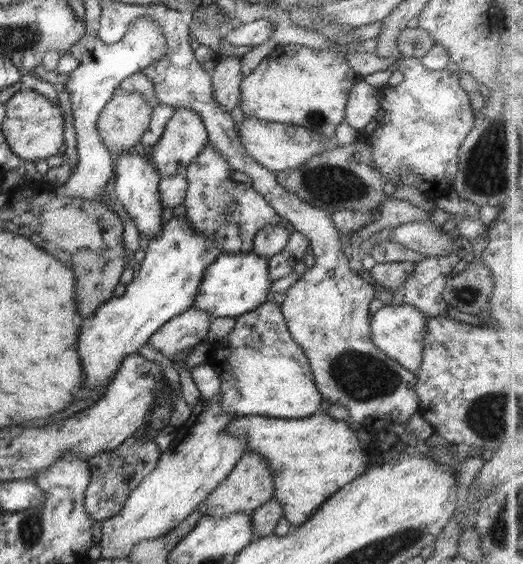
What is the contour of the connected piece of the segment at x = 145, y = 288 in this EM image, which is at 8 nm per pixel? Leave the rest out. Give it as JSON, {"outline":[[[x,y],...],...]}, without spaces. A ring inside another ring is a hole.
{"outline":[[[185,215],[173,216],[164,223],[161,232],[146,247],[144,260],[137,264],[136,273],[130,283],[125,285],[124,294],[118,298],[112,296],[106,303],[100,305],[89,318],[82,320],[76,351],[78,351],[78,355],[82,355],[80,361],[82,361],[82,371],[84,371],[84,387],[78,397],[90,395],[98,387],[110,384],[126,356],[138,354],[142,345],[151,340],[152,335],[168,320],[193,307],[194,298],[199,294],[198,288],[203,281],[204,270],[220,254],[222,253],[215,241],[207,239],[201,231],[194,231],[189,226]]]}

